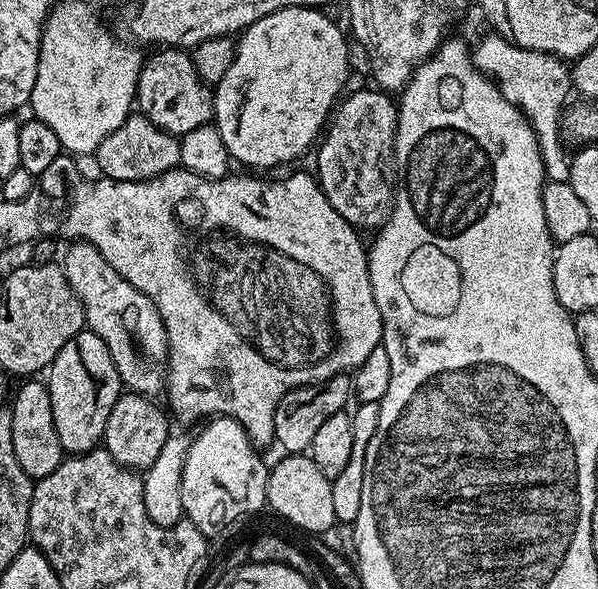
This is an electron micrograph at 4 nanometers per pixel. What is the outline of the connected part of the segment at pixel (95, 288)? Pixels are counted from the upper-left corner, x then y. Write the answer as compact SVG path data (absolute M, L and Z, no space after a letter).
M78 239L68 245L71 246L61 253L63 274L81 303L86 328L109 347L120 382L130 392L158 398L167 383L167 332L157 307L145 294L137 291L133 283L117 275L117 271L109 267L109 259L105 259L97 247Z

